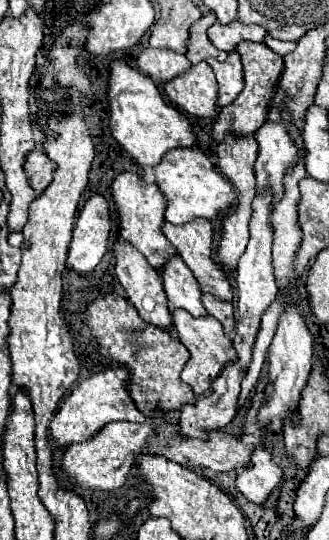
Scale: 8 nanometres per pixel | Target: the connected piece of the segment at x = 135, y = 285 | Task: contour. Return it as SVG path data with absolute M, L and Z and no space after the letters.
M117 240L113 244L113 252L115 252L115 274L117 274L119 282L121 282L121 286L125 288L129 302L137 308L137 312L141 314L141 318L145 322L151 322L151 324L157 324L157 326L163 326L165 330L169 330L169 326L171 326L171 314L169 314L167 296L165 296L165 290L163 290L163 280L157 274L157 270L153 272L153 268L149 268L145 256L139 254L125 240Z

